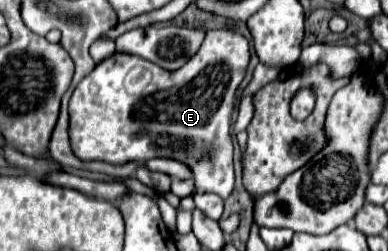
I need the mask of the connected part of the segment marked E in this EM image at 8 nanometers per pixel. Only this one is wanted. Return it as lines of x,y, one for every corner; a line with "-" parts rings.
244,35
208,37
200,51
180,69
166,71
148,59
128,53
114,53
94,67
74,89
70,97
70,147
80,161
106,161
124,165
130,161
148,161
154,157
176,159
190,167
200,191
228,197
234,189
234,161
230,123
236,107
236,91
250,63
250,41

